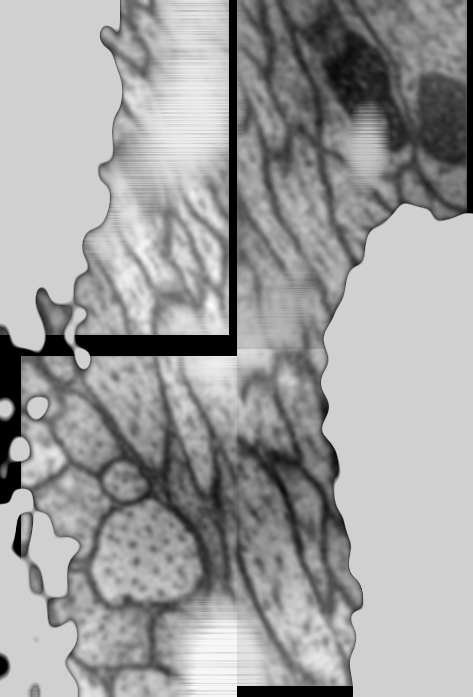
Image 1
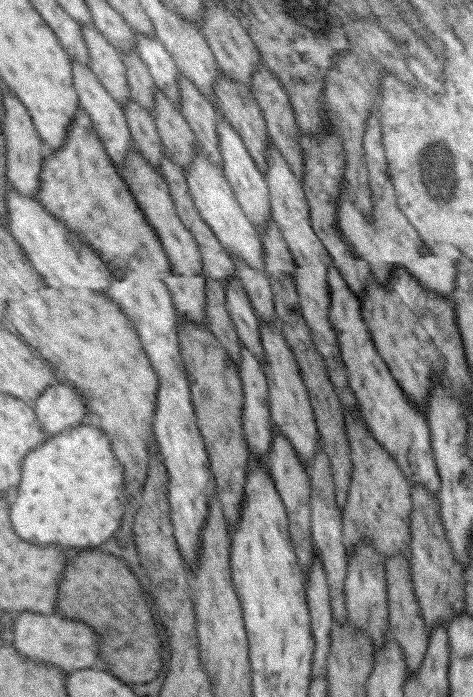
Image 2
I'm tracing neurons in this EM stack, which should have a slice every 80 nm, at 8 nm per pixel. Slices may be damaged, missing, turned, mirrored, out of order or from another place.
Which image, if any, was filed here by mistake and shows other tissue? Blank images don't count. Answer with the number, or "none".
none

